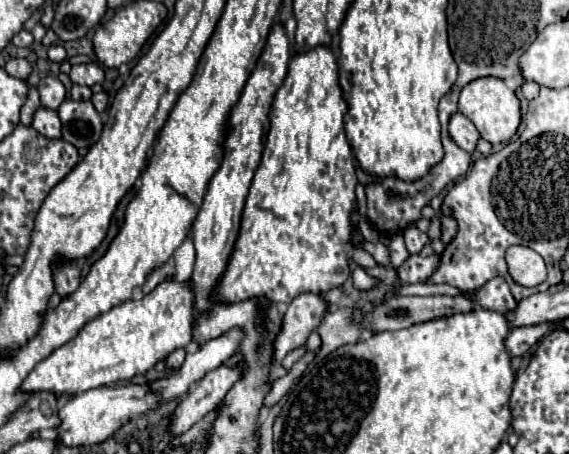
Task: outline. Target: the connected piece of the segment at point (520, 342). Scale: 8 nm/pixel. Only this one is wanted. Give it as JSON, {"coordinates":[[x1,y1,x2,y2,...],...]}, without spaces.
{"coordinates":[[543,322,543,324,535,324,535,326,515,326,509,330,507,350,513,358,523,356,523,354,531,352,531,348,535,344,539,344,539,340,549,332,551,332,551,322]]}

